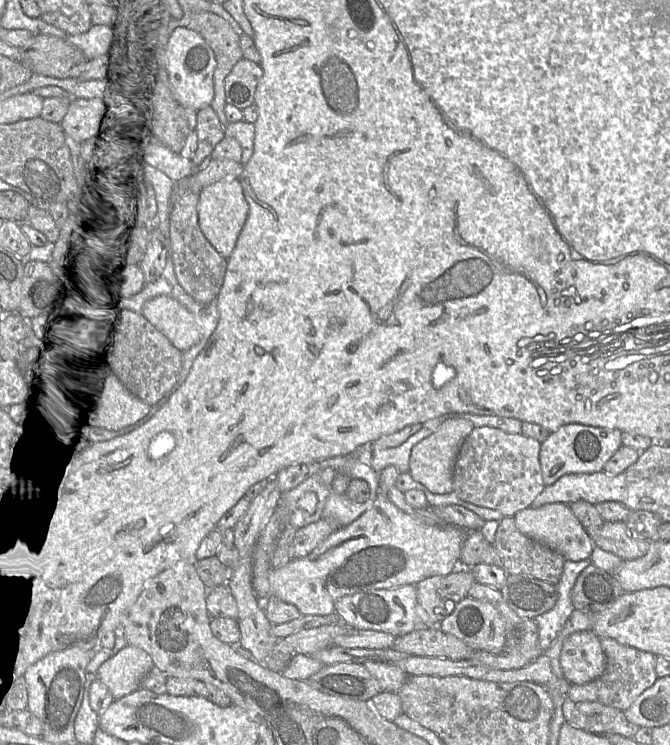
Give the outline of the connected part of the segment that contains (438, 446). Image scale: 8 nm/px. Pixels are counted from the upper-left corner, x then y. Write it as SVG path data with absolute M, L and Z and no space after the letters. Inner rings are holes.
M463 418L445 421L432 434L412 448L408 473L431 493L446 494L453 492L453 468L458 451L462 442L474 428L469 420Z

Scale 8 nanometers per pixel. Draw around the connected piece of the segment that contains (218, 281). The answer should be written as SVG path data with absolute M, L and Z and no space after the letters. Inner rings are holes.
M190 193L174 202L170 214L170 257L180 286L196 302L206 305L217 299L224 282L227 260L214 249L200 229L198 200L199 194Z

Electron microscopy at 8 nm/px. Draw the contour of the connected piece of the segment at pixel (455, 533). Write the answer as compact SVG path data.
M379 490L372 507L357 520L346 527L337 528L306 557L292 559L278 569L270 568L268 574L262 576L253 574L252 587L260 601L275 596L294 605L302 616L328 615L335 612L335 602L341 597L376 589L415 585L426 578L447 575L465 568L459 559L467 534L467 530L454 525L439 527L420 522L398 509L388 499L387 493Z

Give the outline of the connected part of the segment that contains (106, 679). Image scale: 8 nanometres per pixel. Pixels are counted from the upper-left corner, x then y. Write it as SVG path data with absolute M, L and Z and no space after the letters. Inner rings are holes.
M126 646L99 667L95 678L107 686L114 700L119 700L138 690L142 679L153 668L153 660L147 652Z

